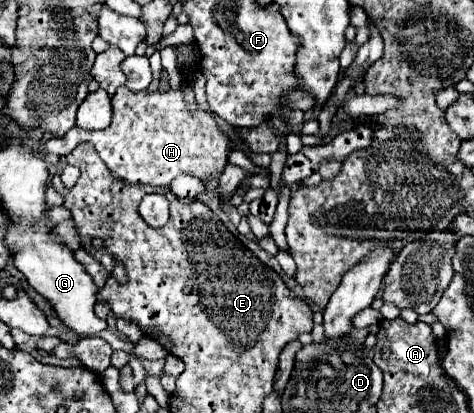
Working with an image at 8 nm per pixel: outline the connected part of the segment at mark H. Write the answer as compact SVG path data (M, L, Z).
M195 63L193 67L185 67L183 71L183 79L181 83L169 91L161 91L161 89L155 89L155 91L129 91L127 87L119 87L115 91L115 95L111 97L111 105L113 105L113 121L107 129L103 131L87 131L87 129L81 129L81 127L73 127L69 131L69 135L61 137L61 139L49 139L45 143L45 149L47 153L53 153L53 155L67 155L71 153L77 145L81 143L91 143L99 157L103 159L103 163L107 165L107 169L123 183L129 183L129 185L171 185L171 181L179 175L193 175L193 177L199 177L203 181L211 181L211 179L219 179L223 169L229 165L229 153L235 151L235 149L241 149L247 157L251 155L249 151L249 145L245 143L239 143L239 145L233 145L233 141L221 131L221 127L215 123L213 115L211 113L205 113L203 109L189 109L187 103L185 103L185 85L195 77L195 73L201 73L201 65Z

